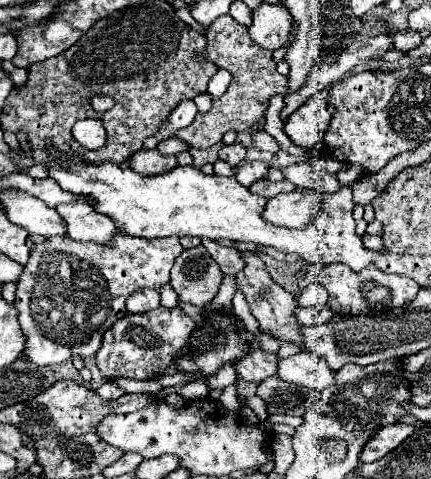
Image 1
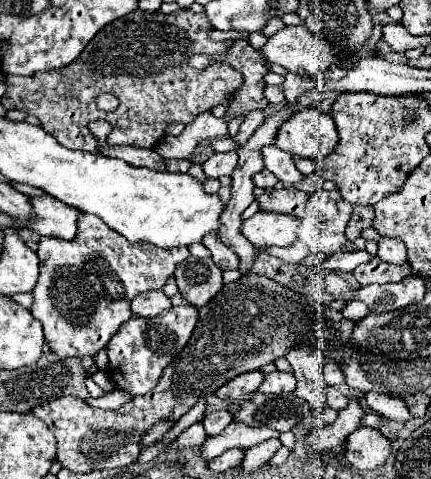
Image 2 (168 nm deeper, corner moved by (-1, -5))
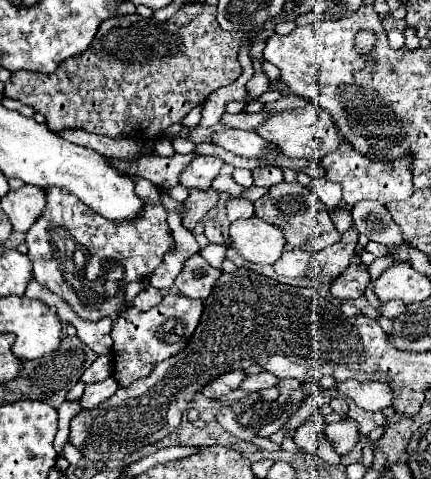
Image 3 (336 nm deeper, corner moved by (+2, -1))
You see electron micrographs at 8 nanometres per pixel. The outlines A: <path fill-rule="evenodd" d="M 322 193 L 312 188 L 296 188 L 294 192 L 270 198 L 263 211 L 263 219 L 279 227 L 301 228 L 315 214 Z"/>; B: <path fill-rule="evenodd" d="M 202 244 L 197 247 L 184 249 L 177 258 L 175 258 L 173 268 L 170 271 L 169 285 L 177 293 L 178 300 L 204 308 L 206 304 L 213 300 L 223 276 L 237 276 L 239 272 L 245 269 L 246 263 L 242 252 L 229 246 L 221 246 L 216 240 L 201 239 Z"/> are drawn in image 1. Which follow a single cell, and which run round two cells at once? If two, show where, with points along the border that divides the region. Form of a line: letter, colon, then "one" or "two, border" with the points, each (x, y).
A: one
B: two, border (202, 242), (202, 245), (224, 275)

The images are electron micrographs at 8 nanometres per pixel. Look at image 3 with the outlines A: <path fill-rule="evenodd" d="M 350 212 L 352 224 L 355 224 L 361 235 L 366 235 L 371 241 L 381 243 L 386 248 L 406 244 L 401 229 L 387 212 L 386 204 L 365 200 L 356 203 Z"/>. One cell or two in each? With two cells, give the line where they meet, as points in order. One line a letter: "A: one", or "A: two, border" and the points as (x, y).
A: one

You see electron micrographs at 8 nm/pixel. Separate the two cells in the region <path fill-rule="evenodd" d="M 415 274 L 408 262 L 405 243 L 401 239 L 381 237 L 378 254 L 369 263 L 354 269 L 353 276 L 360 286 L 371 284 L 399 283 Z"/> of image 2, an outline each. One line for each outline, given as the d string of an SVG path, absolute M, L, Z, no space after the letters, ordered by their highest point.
M381 237L378 242L377 257L385 263L409 264L406 245L401 239Z
M377 256L369 263L364 263L354 269L353 276L360 286L371 284L399 283L415 274L410 264L385 263Z

